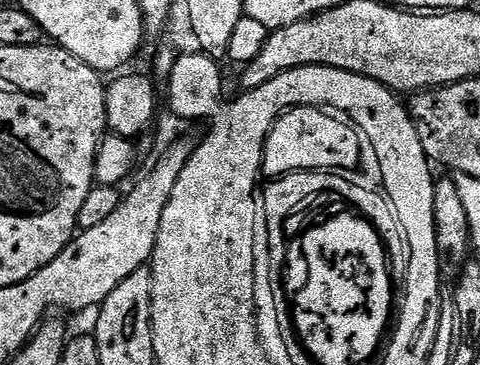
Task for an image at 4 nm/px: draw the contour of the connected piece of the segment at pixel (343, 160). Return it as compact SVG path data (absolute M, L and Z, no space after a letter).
M296 105L275 120L274 128L266 137L266 147L262 150L261 178L275 183L293 175L298 175L298 179L302 179L302 175L306 175L306 179L310 179L310 175L326 175L326 179L342 179L342 183L350 183L350 187L358 187L358 191L366 191L366 195L378 195L386 207L394 207L393 198L384 187L384 177L379 173L382 163L376 161L376 148L372 146L372 141L353 122L344 123L336 119L335 114L324 111L327 110L316 105Z

